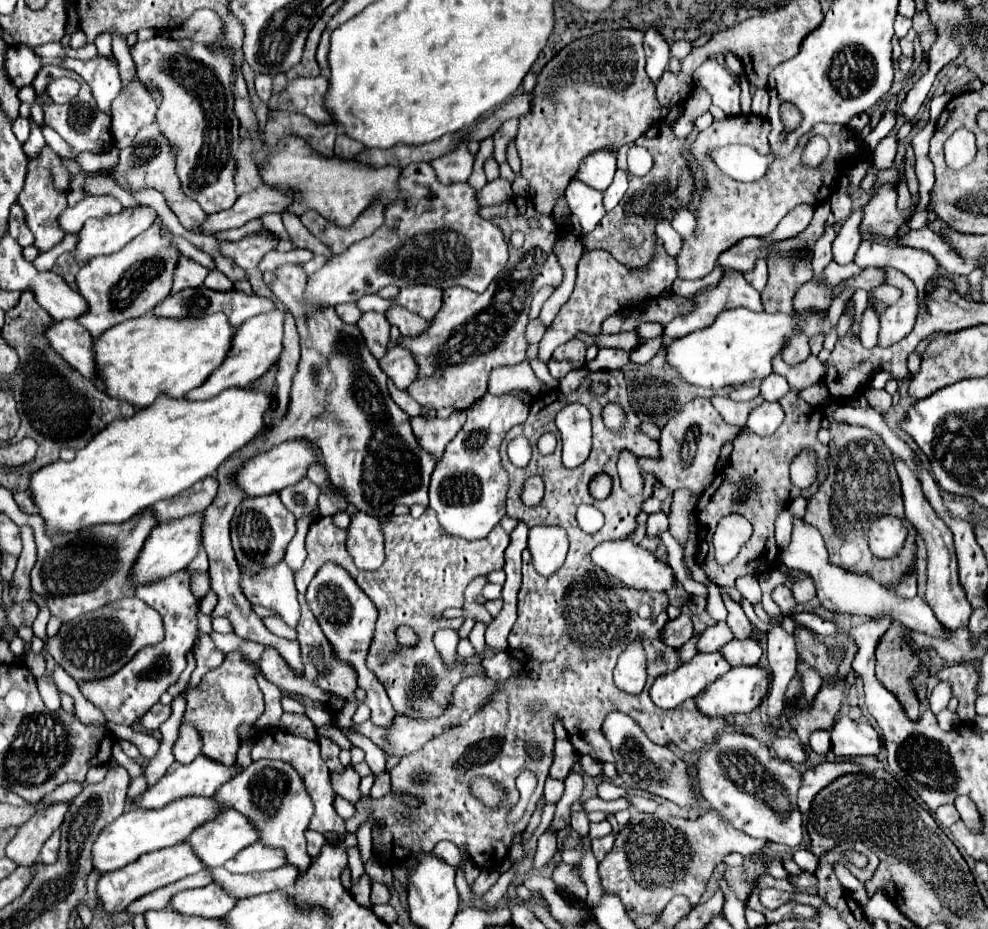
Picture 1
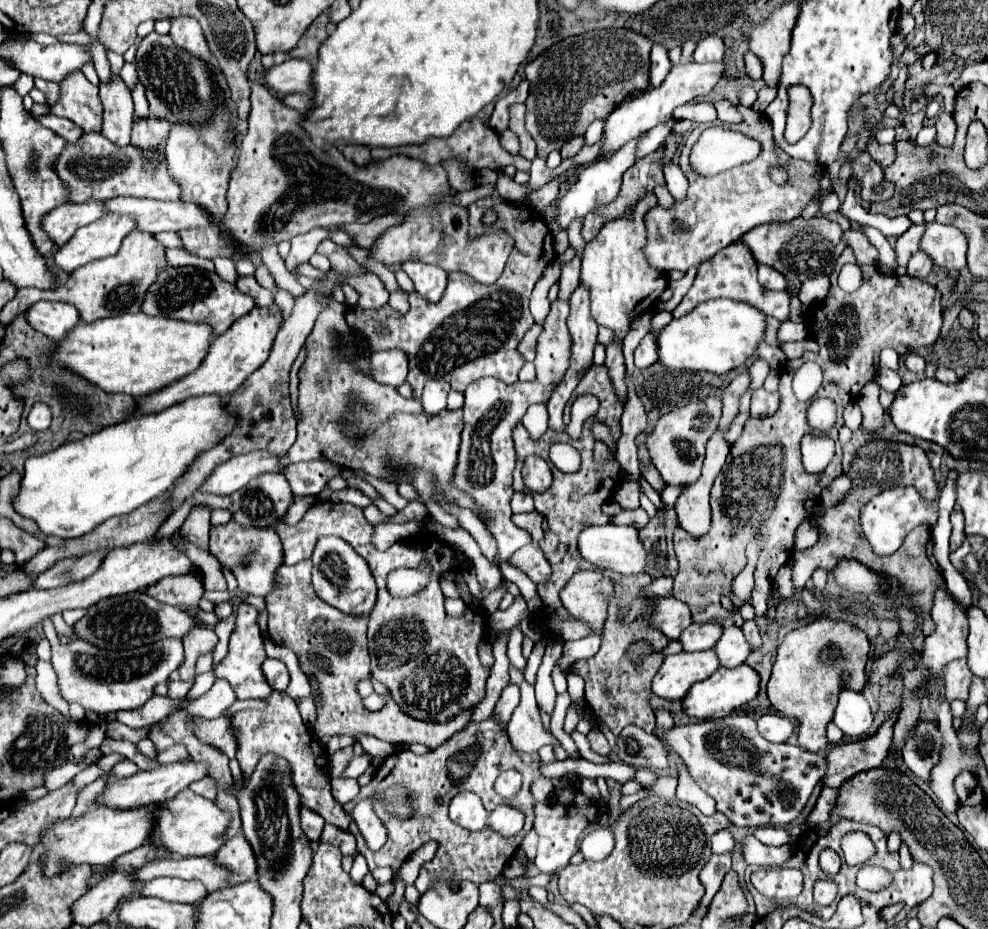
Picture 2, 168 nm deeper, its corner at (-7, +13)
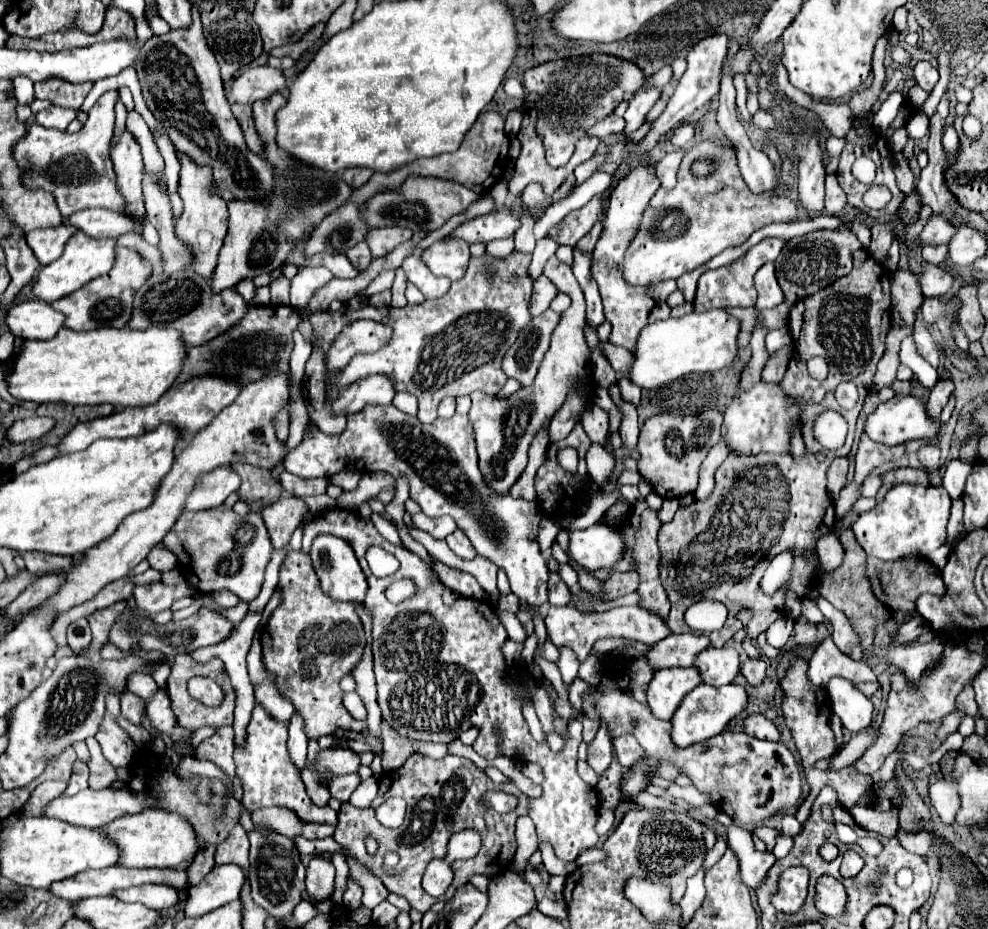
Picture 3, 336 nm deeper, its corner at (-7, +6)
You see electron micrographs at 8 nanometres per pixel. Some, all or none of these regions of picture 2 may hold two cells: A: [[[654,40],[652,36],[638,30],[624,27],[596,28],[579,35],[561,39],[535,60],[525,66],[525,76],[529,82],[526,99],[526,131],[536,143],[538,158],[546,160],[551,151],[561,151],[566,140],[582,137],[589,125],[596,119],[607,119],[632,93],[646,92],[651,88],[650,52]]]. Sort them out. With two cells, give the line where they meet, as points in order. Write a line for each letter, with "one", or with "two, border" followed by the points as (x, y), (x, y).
A: one

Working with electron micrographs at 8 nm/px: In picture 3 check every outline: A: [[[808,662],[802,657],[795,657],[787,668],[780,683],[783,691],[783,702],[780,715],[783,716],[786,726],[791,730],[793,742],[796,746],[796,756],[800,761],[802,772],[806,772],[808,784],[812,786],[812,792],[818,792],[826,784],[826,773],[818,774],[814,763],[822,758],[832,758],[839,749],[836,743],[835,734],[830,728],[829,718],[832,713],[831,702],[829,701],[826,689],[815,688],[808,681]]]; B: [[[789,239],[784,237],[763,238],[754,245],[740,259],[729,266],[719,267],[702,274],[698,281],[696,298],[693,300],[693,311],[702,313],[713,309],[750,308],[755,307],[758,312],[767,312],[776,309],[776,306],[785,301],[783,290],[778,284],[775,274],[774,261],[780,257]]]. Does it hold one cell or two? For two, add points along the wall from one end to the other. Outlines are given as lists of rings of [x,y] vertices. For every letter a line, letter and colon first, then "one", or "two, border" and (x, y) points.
A: one
B: two, border (773, 262), (769, 260), (764, 263), (753, 276), (756, 290), (755, 306)

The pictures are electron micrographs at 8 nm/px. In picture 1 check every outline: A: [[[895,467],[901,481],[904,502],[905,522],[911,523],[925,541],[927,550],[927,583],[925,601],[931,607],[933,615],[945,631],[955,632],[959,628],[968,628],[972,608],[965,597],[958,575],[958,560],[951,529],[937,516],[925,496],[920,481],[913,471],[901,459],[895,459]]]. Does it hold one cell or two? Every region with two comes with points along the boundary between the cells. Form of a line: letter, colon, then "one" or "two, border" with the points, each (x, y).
A: one

